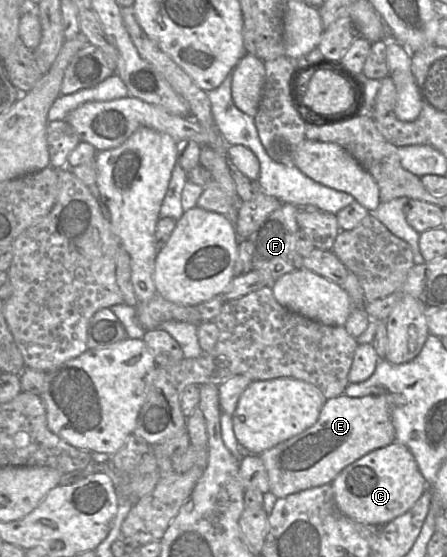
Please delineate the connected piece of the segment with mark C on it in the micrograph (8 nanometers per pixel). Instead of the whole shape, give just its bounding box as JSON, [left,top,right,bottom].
[331,442,428,524]

